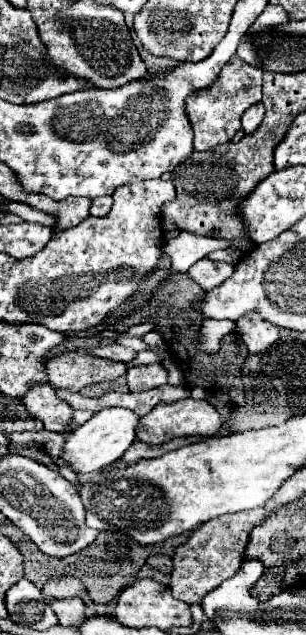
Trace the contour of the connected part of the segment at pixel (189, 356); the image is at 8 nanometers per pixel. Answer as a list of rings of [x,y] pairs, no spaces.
[[[187,272],[167,274],[165,282],[159,288],[155,288],[153,296],[141,308],[137,308],[133,312],[125,312],[121,320],[103,322],[95,330],[119,330],[121,332],[121,330],[127,330],[133,324],[155,322],[157,330],[161,332],[161,336],[165,340],[165,346],[167,346],[171,358],[175,360],[175,364],[185,374],[185,386],[187,388],[201,386],[201,388],[207,390],[207,394],[223,392],[231,400],[245,400],[239,368],[247,360],[247,354],[249,354],[247,346],[243,344],[243,340],[239,340],[239,334],[227,334],[221,340],[221,350],[217,354],[203,354],[195,346],[195,338],[197,338],[201,322],[203,322],[201,314],[191,308],[191,302],[197,300],[197,298],[203,298],[203,288],[199,288],[199,284],[195,284],[195,280],[191,280],[191,276]]]

